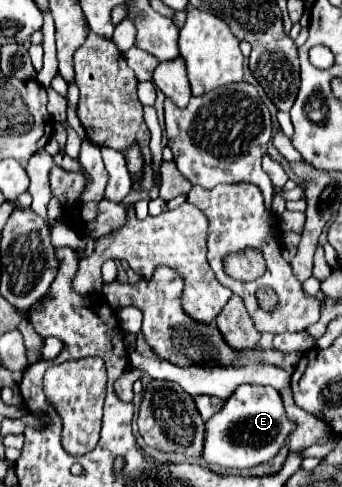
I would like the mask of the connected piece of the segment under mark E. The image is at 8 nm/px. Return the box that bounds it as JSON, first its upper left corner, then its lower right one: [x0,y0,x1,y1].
[203,385,295,469]

